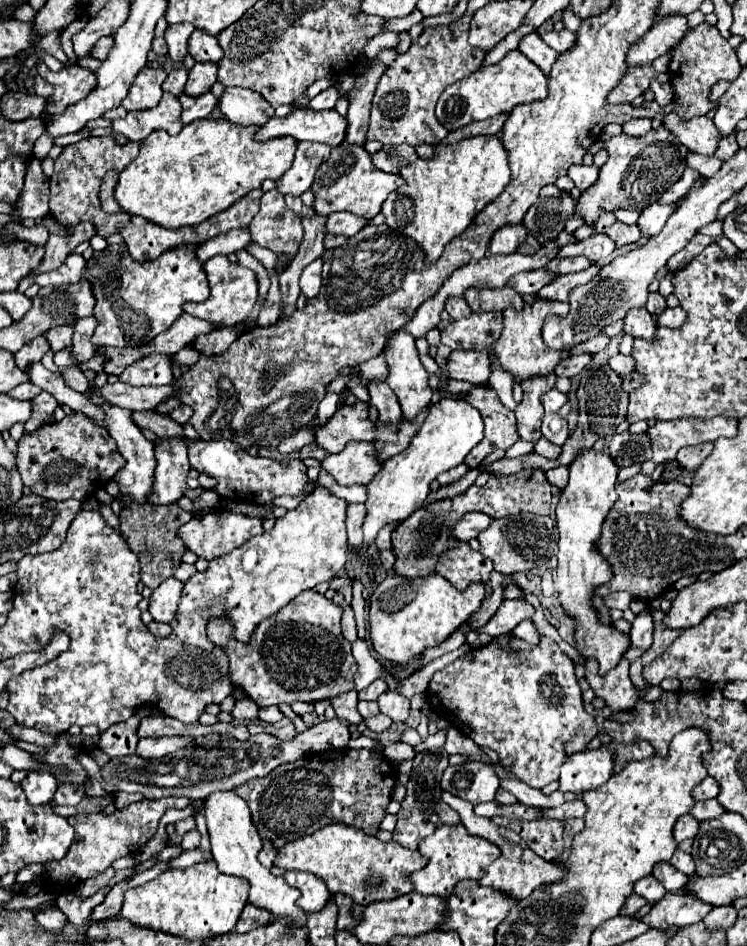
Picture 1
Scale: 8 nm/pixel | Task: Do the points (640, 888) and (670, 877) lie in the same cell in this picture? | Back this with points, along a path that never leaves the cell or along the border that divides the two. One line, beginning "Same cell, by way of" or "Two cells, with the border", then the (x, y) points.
Two cells, with the border (651, 875), (654, 875), (655, 879), (657, 879), (657, 881), (660, 881), (665, 886), (665, 889), (668, 892)

